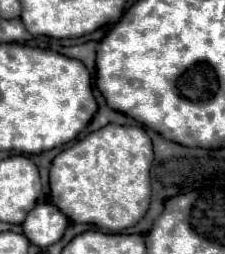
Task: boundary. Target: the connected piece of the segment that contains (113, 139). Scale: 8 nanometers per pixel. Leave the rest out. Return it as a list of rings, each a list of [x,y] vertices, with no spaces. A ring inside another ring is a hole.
[[[108,124],[62,150],[50,168],[50,200],[70,220],[94,224],[106,232],[134,226],[148,210],[152,142],[140,126]]]

